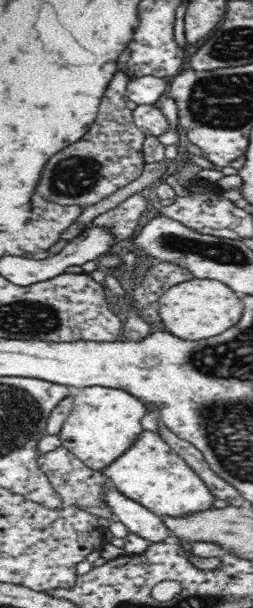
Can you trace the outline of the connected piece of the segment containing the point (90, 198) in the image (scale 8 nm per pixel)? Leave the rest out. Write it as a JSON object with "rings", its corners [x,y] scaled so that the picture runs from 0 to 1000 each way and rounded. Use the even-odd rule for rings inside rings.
{"rings":[[[462,118],[415,148],[356,212],[304,234],[194,260],[186,273],[170,276],[154,306],[138,309],[162,326],[249,340],[289,340],[296,336],[340,340],[407,329],[557,289],[577,268],[565,260],[577,220],[542,211],[522,183],[486,163],[514,130],[502,120]]]}

